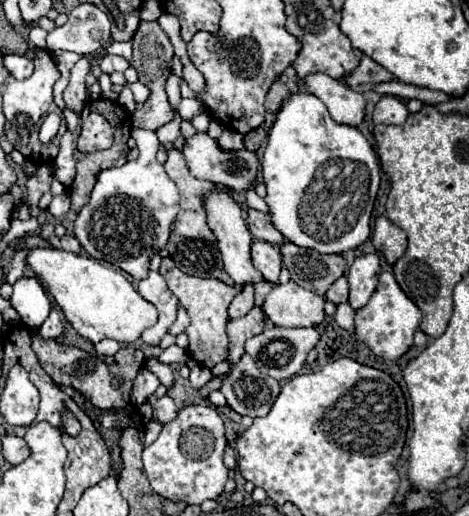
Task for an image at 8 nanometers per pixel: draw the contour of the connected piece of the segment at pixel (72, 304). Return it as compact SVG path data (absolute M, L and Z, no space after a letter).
M36 248L28 254L26 262L50 288L50 294L64 310L64 316L72 328L94 344L104 338L114 338L120 344L136 342L140 334L158 320L156 306L134 290L124 272L114 270L96 258L78 256L56 248Z

